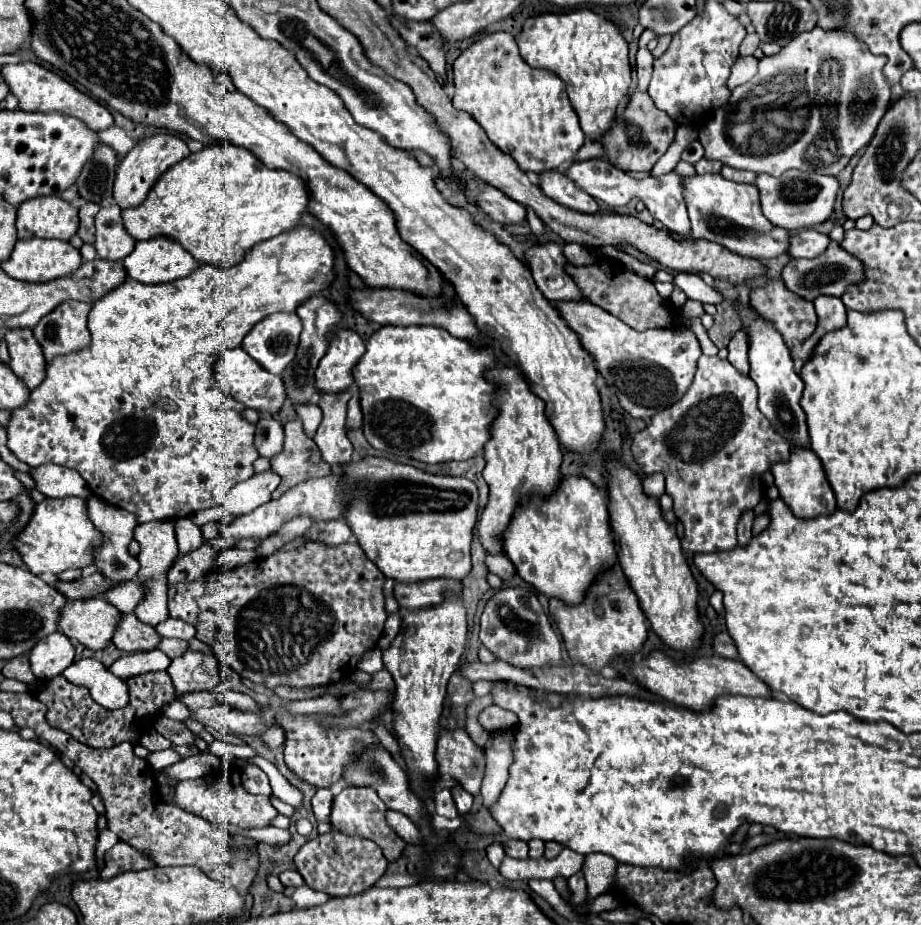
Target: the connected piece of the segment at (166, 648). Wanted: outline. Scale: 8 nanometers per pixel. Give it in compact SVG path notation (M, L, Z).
M161 638L159 644L157 644L157 650L167 654L169 658L177 658L177 656L187 652L187 642L185 640L177 640L177 638Z

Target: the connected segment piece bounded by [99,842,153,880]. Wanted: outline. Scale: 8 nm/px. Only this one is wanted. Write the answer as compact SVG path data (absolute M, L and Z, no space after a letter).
M117 842L107 854L105 854L105 866L99 872L103 880L109 880L121 872L127 870L143 870L143 868L153 868L153 862L145 858L143 854L137 854L131 846L125 842Z

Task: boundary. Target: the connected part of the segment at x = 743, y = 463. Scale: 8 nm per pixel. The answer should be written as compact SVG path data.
M701 356L691 388L673 406L655 414L647 428L635 434L631 450L635 462L645 474L661 472L665 476L667 494L673 498L675 516L683 524L681 546L685 552L699 554L733 550L737 546L735 528L741 514L749 508L755 508L763 498L761 474L769 470L771 462L787 460L791 454L791 444L781 438L781 434L777 434L769 420L759 412L757 386L753 386L749 376L737 372L729 360Z

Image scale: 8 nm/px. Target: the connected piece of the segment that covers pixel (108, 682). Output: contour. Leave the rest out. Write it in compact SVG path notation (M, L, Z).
M83 658L79 662L73 662L63 676L73 682L87 686L91 692L91 698L101 704L103 708L117 710L129 704L129 686L125 680L113 676L109 668L105 668L101 662L93 658Z

